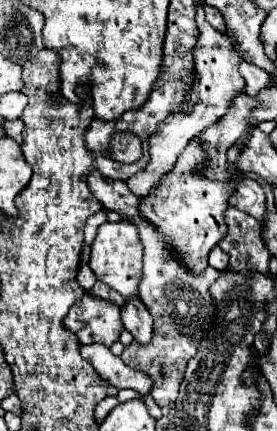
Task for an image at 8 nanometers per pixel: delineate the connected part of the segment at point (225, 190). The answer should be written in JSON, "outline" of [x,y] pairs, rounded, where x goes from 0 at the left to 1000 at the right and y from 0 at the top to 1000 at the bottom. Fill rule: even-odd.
{"outline":[[[903,290],[903,299],[888,299],[874,309],[874,318],[823,346],[823,397],[838,401],[838,411],[823,420],[758,420],[751,411],[736,411],[722,401],[736,378],[751,374],[751,360],[744,360],[744,346],[729,341],[729,327],[715,318],[700,318],[686,327],[686,341],[671,341],[657,350],[657,360],[643,364],[628,387],[592,406],[592,415],[570,425],[570,434],[556,434],[556,443],[542,443],[542,452],[505,462],[505,494],[621,555],[650,601],[700,633],[722,633],[744,624],[758,578],[823,536],[823,522],[809,513],[809,490],[823,485],[823,462],[830,462],[830,452],[852,434],[852,415],[859,415],[859,392],[852,392],[845,374],[874,355],[874,341],[903,323],[910,304],[917,304],[917,295]]]}

